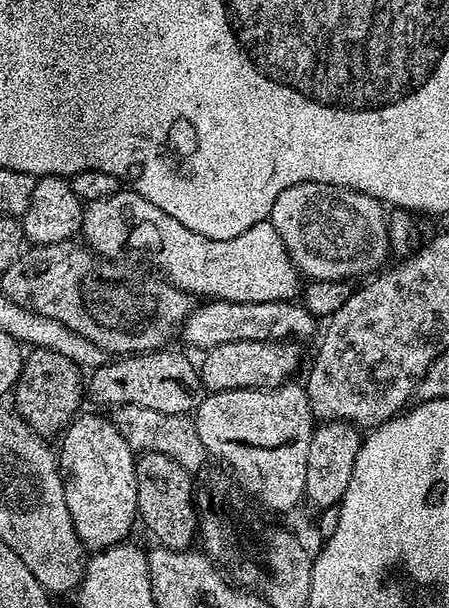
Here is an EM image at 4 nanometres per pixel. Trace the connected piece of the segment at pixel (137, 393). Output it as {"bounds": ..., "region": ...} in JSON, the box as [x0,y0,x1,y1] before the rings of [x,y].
{"bounds":[89,348,205,415],"region":[[[172,348],[146,354],[129,354],[104,361],[89,374],[89,394],[103,406],[118,408],[137,404],[166,414],[190,415],[205,397],[198,365]]]}

